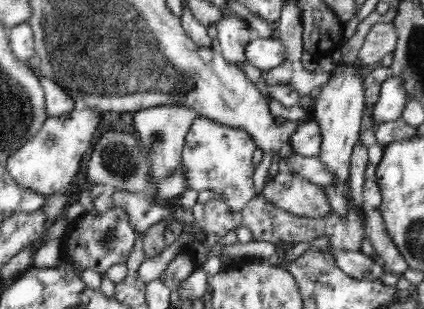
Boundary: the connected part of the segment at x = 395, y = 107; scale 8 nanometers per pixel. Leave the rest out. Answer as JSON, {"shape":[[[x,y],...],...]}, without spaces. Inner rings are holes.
{"shape":[[[392,76],[380,86],[379,98],[373,106],[373,122],[377,126],[401,117],[407,102],[407,94],[402,81]]]}

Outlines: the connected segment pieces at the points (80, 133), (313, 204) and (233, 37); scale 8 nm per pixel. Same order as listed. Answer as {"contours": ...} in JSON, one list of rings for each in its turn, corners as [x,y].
{"contours":[[[[72,109],[72,112],[52,116],[24,146],[21,146],[5,165],[14,183],[42,197],[64,192],[74,184],[76,176],[83,170],[84,162],[92,148],[92,140],[100,126],[100,115],[92,109]]],[[[280,170],[270,183],[266,181],[263,197],[296,217],[324,219],[331,212],[328,196],[322,187],[288,170]]],[[[222,16],[216,22],[220,53],[226,62],[242,66],[246,62],[246,46],[250,44],[250,31],[245,27],[246,20],[239,16]]]]}

